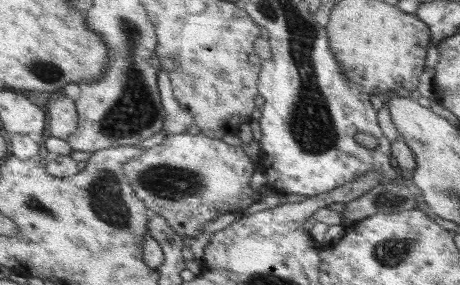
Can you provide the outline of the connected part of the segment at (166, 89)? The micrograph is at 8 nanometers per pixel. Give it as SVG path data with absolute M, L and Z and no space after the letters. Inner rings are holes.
M162 69L162 73L157 79L157 85L160 86L162 104L167 112L166 124L162 127L163 133L166 135L186 133L186 126L192 124L193 116L190 116L189 109L176 99L168 70Z

